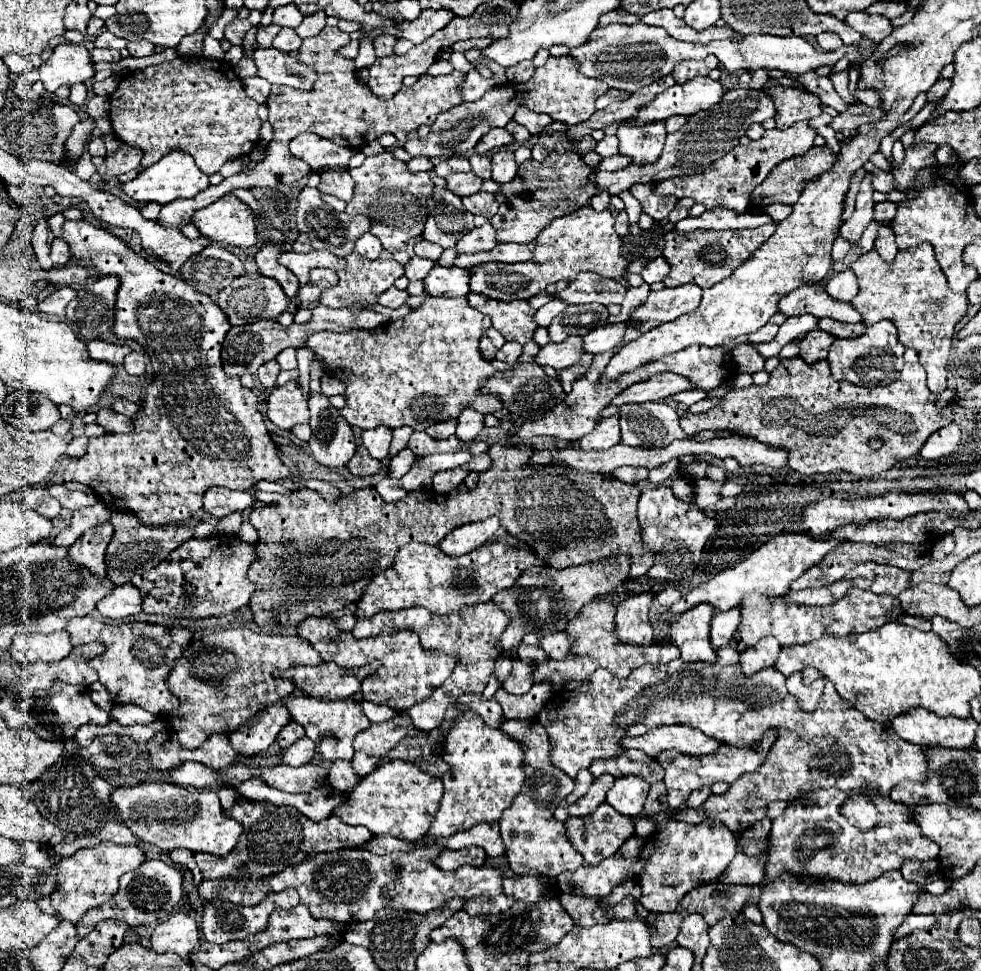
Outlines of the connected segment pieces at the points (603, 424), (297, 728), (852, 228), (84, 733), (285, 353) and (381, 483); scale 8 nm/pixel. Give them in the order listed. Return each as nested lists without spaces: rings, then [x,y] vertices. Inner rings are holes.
[[[611,415],[603,421],[597,423],[597,427],[579,439],[579,447],[583,451],[589,451],[589,449],[609,449],[613,445],[617,445],[621,439],[621,433],[619,433],[619,417],[617,415]]]
[[[291,721],[289,725],[285,725],[283,729],[281,729],[281,733],[279,733],[279,737],[277,737],[277,743],[279,743],[279,747],[289,747],[289,745],[293,745],[299,737],[303,737],[305,735],[305,731],[303,731],[303,727],[299,725],[299,723],[295,723],[295,721]]]
[[[865,173],[865,179],[861,183],[859,195],[857,195],[857,203],[855,203],[855,211],[853,215],[841,225],[839,235],[849,239],[851,243],[857,243],[861,233],[867,229],[867,225],[873,221],[873,213],[875,213],[875,201],[873,201],[873,187],[871,187],[871,173]]]
[[[81,725],[77,729],[77,733],[75,733],[75,739],[77,739],[79,745],[89,745],[97,735],[103,735],[103,733],[111,733],[113,731],[113,727],[109,727],[109,725],[105,725],[105,727],[107,727],[107,731],[101,725]]]
[[[283,349],[277,355],[277,363],[281,365],[281,369],[295,369],[297,367],[297,359],[295,359],[295,349]]]
[[[379,475],[373,485],[375,485],[375,489],[377,489],[377,493],[381,495],[383,501],[389,501],[389,503],[391,503],[391,501],[397,501],[397,499],[405,497],[405,491],[403,491],[403,487],[399,485],[399,481],[389,479],[387,475]]]

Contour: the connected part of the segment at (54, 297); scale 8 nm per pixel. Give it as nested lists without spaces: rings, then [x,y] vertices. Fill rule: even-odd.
[[[61,287],[57,291],[53,291],[47,299],[39,301],[39,311],[43,313],[49,313],[49,315],[57,315],[57,317],[65,317],[65,307],[67,303],[77,295],[75,289],[71,287]]]

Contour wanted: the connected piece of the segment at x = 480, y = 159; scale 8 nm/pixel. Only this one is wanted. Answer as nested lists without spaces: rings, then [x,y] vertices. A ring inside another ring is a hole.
[[[471,155],[469,157],[473,173],[481,179],[491,179],[491,157],[489,155]]]

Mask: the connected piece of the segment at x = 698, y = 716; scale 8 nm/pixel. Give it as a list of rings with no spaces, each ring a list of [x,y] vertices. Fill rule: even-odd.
[[[723,647],[719,651],[719,657],[715,663],[685,663],[681,659],[675,659],[665,665],[643,665],[641,669],[635,669],[629,677],[617,679],[607,669],[597,669],[587,681],[583,681],[577,689],[569,693],[559,693],[553,697],[537,715],[537,721],[547,729],[553,751],[551,761],[555,767],[565,771],[569,777],[575,779],[575,775],[581,769],[587,769],[593,759],[607,759],[623,753],[623,747],[619,741],[627,735],[643,735],[659,725],[689,725],[695,729],[701,729],[705,735],[729,743],[735,747],[757,747],[761,743],[761,737],[775,729],[777,741],[767,753],[767,759],[763,765],[753,771],[741,775],[739,781],[735,781],[725,795],[711,795],[701,807],[697,809],[681,809],[673,813],[671,821],[685,821],[691,825],[697,825],[705,819],[719,819],[725,823],[725,827],[733,833],[741,833],[743,829],[751,827],[755,821],[763,819],[767,815],[767,805],[771,801],[787,801],[797,799],[803,793],[825,789],[825,787],[837,787],[839,791],[863,791],[867,787],[867,793],[877,793],[889,797],[893,787],[901,781],[923,781],[929,769],[927,761],[927,749],[907,743],[889,725],[881,725],[869,719],[861,721],[861,713],[833,687],[829,679],[825,679],[825,691],[821,695],[821,701],[815,709],[815,713],[805,713],[805,709],[799,707],[797,697],[789,695],[785,687],[785,675],[781,675],[777,669],[769,667],[765,671],[759,671],[751,677],[741,673],[739,663],[739,651],[735,647]]]

